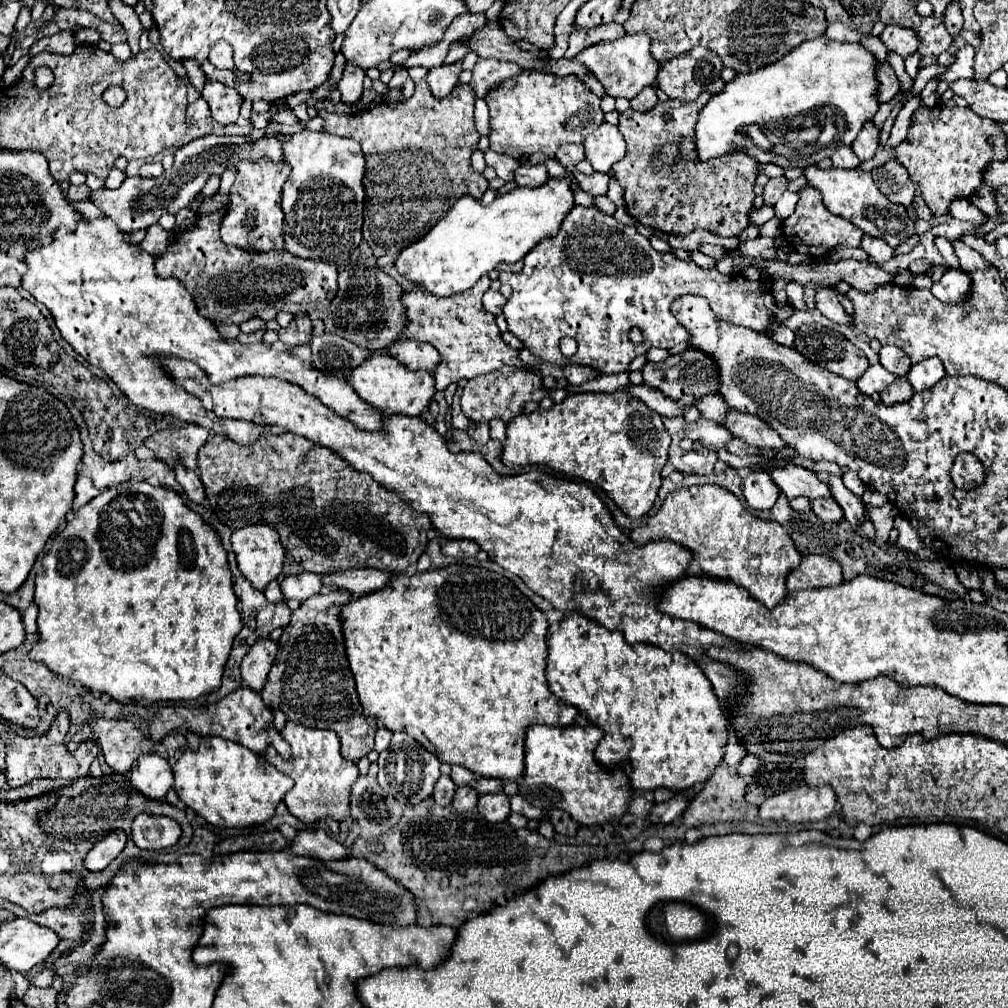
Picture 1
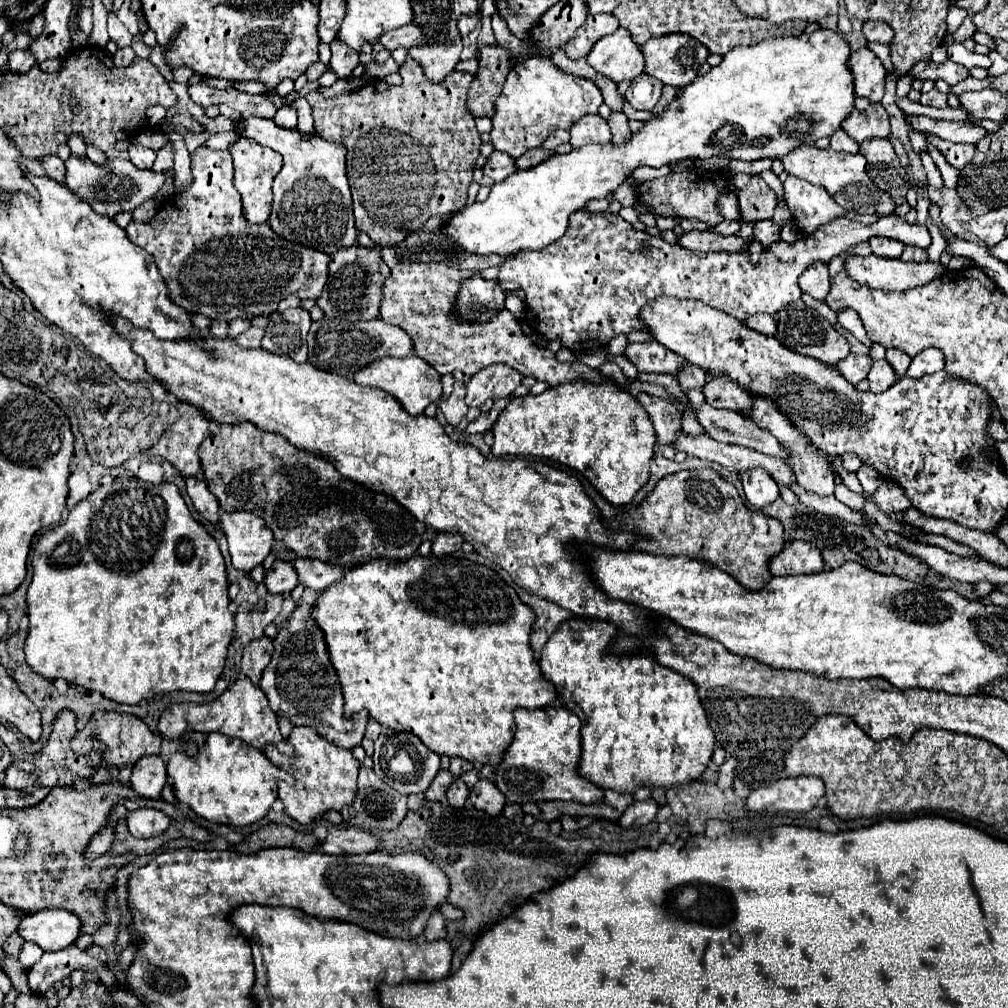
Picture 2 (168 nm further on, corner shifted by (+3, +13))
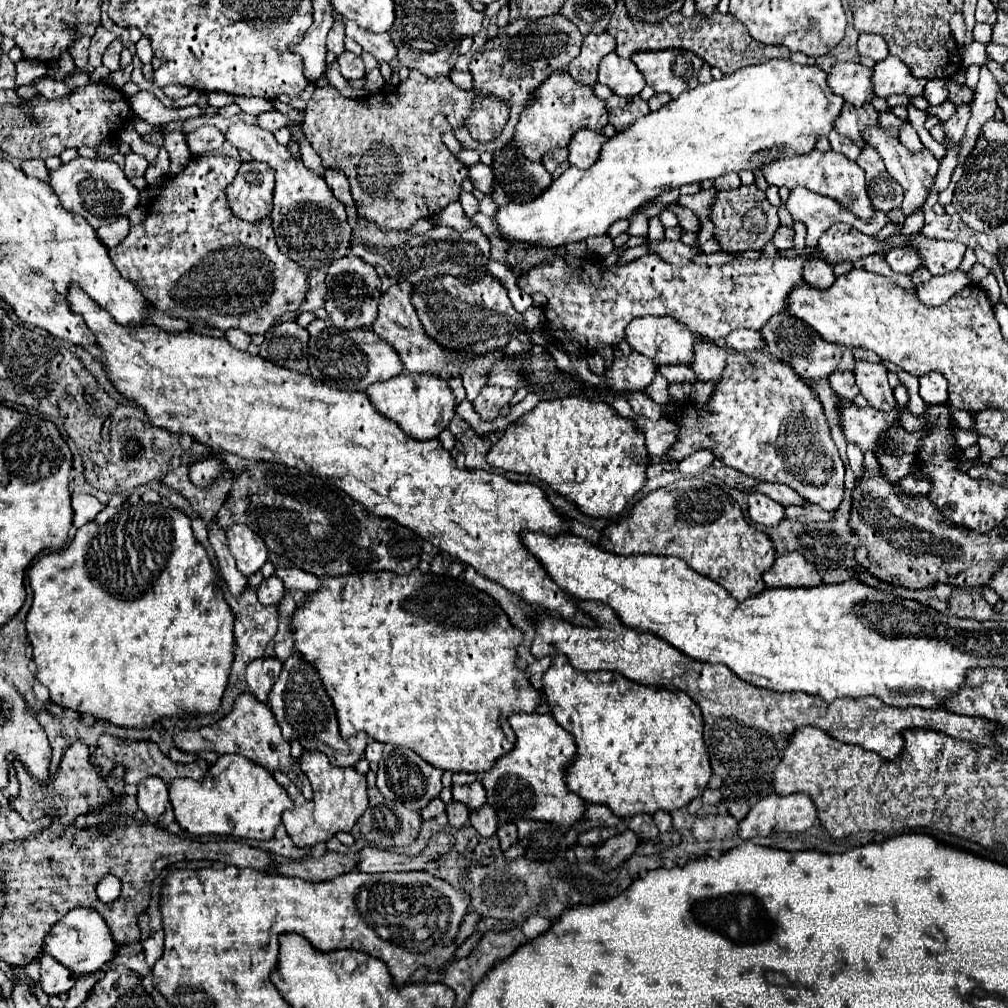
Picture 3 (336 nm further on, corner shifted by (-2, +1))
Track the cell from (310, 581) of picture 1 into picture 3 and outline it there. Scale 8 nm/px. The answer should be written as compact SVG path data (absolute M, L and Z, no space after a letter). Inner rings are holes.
M275 575L263 579L263 583L257 589L257 597L263 605L277 605L281 601L283 593L285 593L285 587L281 581L277 581Z

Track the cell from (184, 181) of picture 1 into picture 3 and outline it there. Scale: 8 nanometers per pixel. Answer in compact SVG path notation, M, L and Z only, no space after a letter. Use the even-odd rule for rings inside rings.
M77 157L55 171L49 171L49 187L57 193L61 205L71 213L77 213L99 229L101 225L111 225L119 215L127 215L139 205L139 191L127 181L123 169L111 159L85 159Z

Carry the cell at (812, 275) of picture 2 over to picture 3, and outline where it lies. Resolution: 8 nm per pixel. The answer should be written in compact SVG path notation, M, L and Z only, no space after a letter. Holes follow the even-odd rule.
M807 259L803 265L803 279L813 287L829 289L835 281L833 267L829 267L829 263L821 259Z

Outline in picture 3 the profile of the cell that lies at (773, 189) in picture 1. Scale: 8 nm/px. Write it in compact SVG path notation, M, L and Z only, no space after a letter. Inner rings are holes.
M741 185L731 191L717 191L715 203L711 207L711 221L715 225L713 239L721 245L721 251L725 253L737 253L737 251L761 251L765 243L771 241L773 233L779 227L777 209L767 201L765 193L757 185Z

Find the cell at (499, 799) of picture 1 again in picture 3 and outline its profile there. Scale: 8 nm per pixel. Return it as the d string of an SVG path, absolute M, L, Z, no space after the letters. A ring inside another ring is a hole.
M485 803L483 807L471 811L469 823L471 823L471 827L475 827L477 833L483 835L483 837L493 837L495 831L497 831L497 815L495 815L495 811L493 811L487 803Z

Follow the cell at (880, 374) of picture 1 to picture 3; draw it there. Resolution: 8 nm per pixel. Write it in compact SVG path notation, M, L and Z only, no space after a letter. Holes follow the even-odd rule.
M835 371L835 373L831 373L829 375L829 385L843 401L853 401L855 395L859 395L859 389L855 385L855 377L853 377L851 371Z

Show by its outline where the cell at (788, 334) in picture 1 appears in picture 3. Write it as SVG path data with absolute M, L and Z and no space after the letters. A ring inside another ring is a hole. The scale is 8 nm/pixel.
M735 329L725 337L725 345L733 351L757 351L765 349L763 337L759 331L753 329Z

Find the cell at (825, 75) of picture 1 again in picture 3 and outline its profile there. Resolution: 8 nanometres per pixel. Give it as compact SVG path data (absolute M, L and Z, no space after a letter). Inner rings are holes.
M771 59L761 65L743 67L733 75L721 77L719 81L697 85L695 89L681 93L677 99L671 99L659 111L637 119L629 129L619 131L603 145L601 159L597 159L587 171L569 167L545 193L541 193L541 197L529 203L509 203L499 207L495 219L499 233L509 243L525 241L541 247L563 247L593 235L605 235L617 219L627 219L641 205L667 189L717 179L731 171L757 171L769 161L809 153L815 147L817 137L829 135L843 103L845 101L841 97L831 93L827 73L815 65L805 67L795 65L789 59Z

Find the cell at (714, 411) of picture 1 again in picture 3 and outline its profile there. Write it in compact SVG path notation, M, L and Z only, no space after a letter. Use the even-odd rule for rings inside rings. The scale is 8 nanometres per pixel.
M661 365L657 369L669 383L695 383L695 373L687 365Z

